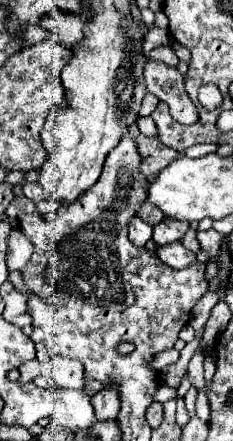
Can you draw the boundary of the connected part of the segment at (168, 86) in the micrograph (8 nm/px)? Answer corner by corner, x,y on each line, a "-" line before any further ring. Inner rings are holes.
148,59
144,67
144,81
150,93
154,93
160,101
168,103
168,107
172,109
170,113
178,123
184,123
184,125
196,123
198,109
188,97
184,89
184,77
178,73
178,69
166,67
164,63

